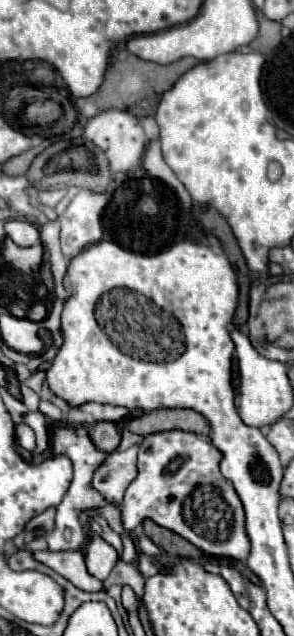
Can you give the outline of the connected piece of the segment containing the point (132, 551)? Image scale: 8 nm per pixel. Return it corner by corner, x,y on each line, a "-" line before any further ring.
123,529
123,531
121,531
121,537
123,537
123,555
121,555
121,559
131,563
131,561
137,557
137,549
135,549
133,539
131,539
131,535
129,535
129,531
127,531
127,529

